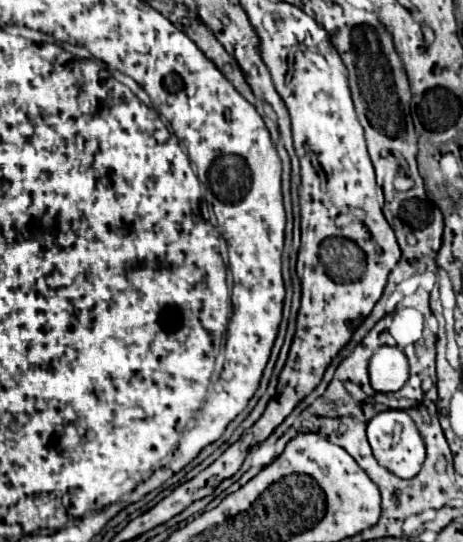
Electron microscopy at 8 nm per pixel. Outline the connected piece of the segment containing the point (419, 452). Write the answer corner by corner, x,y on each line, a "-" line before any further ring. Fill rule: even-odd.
403,411
377,413
367,425
367,437
369,437
373,455
379,461
379,465
389,469
393,475
397,475
401,479
411,479
419,473
419,469
425,461
425,443
417,431
417,425
413,423
413,419
407,413
403,413

